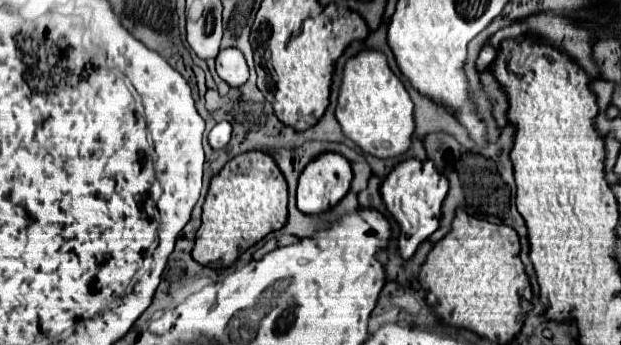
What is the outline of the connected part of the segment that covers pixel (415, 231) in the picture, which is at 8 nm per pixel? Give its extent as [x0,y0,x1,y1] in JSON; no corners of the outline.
[380,160,448,260]

